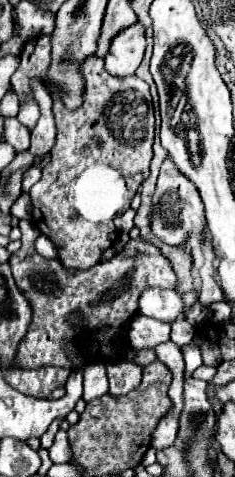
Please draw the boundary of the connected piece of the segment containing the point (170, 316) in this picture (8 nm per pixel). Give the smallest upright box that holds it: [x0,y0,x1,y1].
[139,288,185,322]

